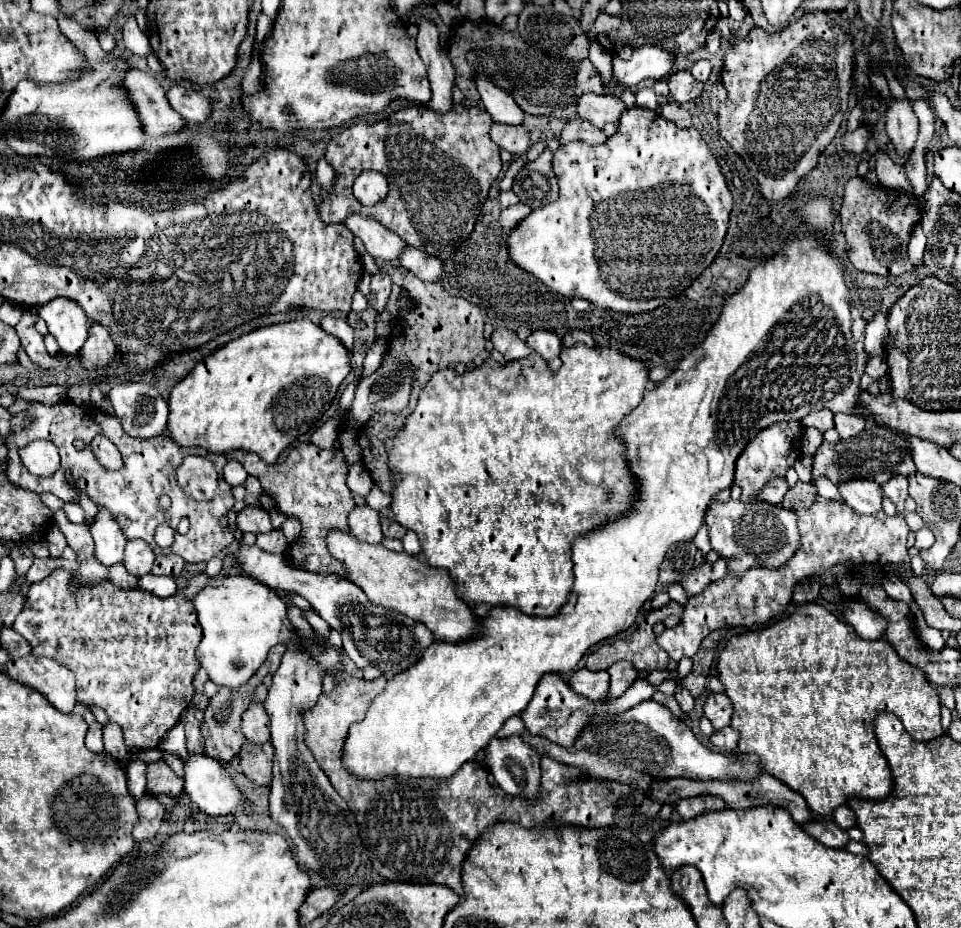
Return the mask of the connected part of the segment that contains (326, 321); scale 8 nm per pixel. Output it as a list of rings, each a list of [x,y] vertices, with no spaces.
[[[326,316],[326,318],[322,318],[320,328],[324,328],[328,334],[336,336],[336,338],[338,338],[338,340],[348,348],[348,350],[352,350],[352,338],[354,338],[354,332],[352,332],[352,328],[348,326],[346,320]]]

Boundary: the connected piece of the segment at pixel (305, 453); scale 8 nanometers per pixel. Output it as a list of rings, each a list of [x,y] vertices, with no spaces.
[[[310,442],[296,444],[288,450],[278,462],[266,464],[256,454],[234,450],[228,454],[228,458],[238,460],[248,474],[258,476],[262,482],[264,492],[272,494],[276,500],[276,506],[288,517],[294,517],[302,522],[300,538],[290,544],[288,548],[288,564],[294,568],[306,568],[312,572],[326,572],[326,574],[340,574],[346,576],[346,570],[342,570],[342,562],[334,562],[330,558],[328,546],[326,546],[326,534],[330,530],[348,530],[348,514],[354,510],[354,496],[350,488],[346,486],[348,476],[348,464],[344,460],[342,450],[322,450]]]

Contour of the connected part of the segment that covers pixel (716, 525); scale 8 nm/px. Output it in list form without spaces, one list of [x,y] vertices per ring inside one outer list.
[[[710,502],[706,512],[706,524],[710,528],[710,544],[716,552],[728,558],[728,570],[740,576],[744,570],[760,566],[768,570],[782,568],[800,546],[798,516],[794,510],[786,510],[768,502]]]

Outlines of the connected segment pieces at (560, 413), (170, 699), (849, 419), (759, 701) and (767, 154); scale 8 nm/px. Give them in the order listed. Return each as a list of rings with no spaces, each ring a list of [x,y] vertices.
[[[574,344],[570,348],[562,348],[560,370],[550,370],[546,362],[532,358],[538,358],[538,354],[530,354],[528,358],[508,362],[504,366],[492,358],[486,358],[482,366],[476,366],[472,372],[464,374],[456,374],[452,368],[436,372],[428,386],[422,390],[414,412],[406,418],[404,428],[386,444],[386,448],[396,484],[396,490],[392,492],[394,520],[418,534],[422,554],[426,556],[426,562],[430,566],[450,570],[450,576],[458,584],[458,596],[468,604],[488,602],[492,606],[512,606],[530,616],[554,616],[566,604],[572,592],[572,542],[578,536],[606,526],[608,522],[624,518],[624,514],[630,512],[630,502],[634,502],[634,498],[638,496],[638,482],[628,470],[630,462],[626,462],[626,444],[616,436],[614,430],[624,420],[624,416],[640,404],[650,378],[648,366],[644,362],[634,362],[634,358],[612,352],[608,346],[590,348],[586,344]]]
[[[240,564],[222,568],[218,576],[196,574],[186,588],[178,588],[176,594],[160,598],[142,588],[122,590],[108,580],[96,586],[72,586],[72,572],[56,568],[42,582],[30,586],[26,606],[12,628],[26,638],[34,656],[52,658],[74,672],[78,702],[88,708],[102,708],[112,722],[120,724],[128,748],[150,750],[158,748],[166,732],[180,720],[182,710],[192,702],[192,678],[200,668],[194,652],[202,640],[194,596],[212,580],[238,574],[242,574]]]
[[[834,414],[834,428],[838,430],[840,438],[846,440],[846,438],[852,438],[856,434],[860,434],[864,430],[864,418],[860,416],[854,416],[854,414]]]
[[[808,602],[804,606],[798,606],[796,612],[792,612],[790,616],[786,616],[784,620],[764,628],[764,630],[756,630],[756,632],[746,632],[746,634],[738,634],[732,636],[730,642],[726,644],[726,648],[720,652],[718,658],[718,678],[724,684],[724,692],[726,696],[732,700],[734,704],[734,714],[732,714],[732,728],[736,728],[740,732],[740,742],[738,742],[738,752],[756,752],[762,760],[762,766],[766,768],[768,774],[772,774],[774,778],[778,778],[780,782],[784,782],[786,786],[790,786],[792,790],[796,790],[798,794],[804,796],[804,800],[808,802],[808,806],[818,814],[818,816],[832,816],[832,810],[836,810],[838,806],[846,804],[848,800],[852,800],[854,796],[860,800],[876,800],[882,802],[886,800],[892,790],[894,790],[894,780],[892,780],[892,772],[888,768],[888,760],[884,758],[884,754],[878,748],[876,736],[874,736],[874,718],[880,712],[892,712],[896,714],[904,728],[912,734],[912,738],[916,740],[932,740],[942,736],[942,724],[940,724],[940,698],[936,688],[928,682],[926,674],[902,660],[896,650],[886,642],[886,640],[866,640],[860,634],[856,634],[854,626],[850,626],[848,622],[840,620],[832,610],[828,610],[826,606],[818,604],[818,602]]]
[[[806,12],[782,32],[752,28],[746,38],[734,44],[732,54],[724,56],[722,82],[728,90],[728,100],[718,108],[718,128],[750,168],[764,198],[782,200],[790,196],[796,182],[816,166],[820,152],[836,136],[848,110],[852,64],[854,48],[838,46],[838,32],[828,26],[828,14],[824,12]]]

